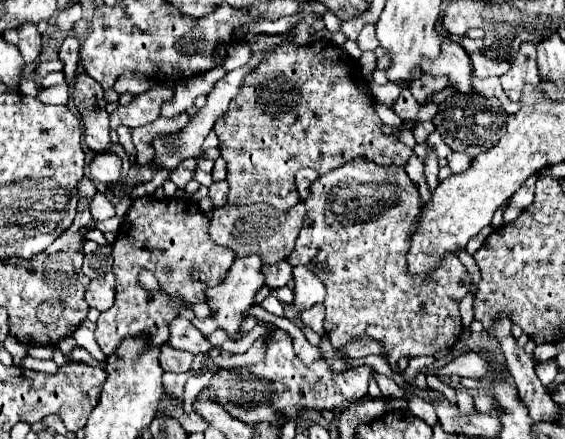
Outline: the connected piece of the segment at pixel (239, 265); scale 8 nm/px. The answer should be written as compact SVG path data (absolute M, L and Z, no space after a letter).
M257 254L237 258L233 262L233 266L229 268L225 280L217 288L209 288L209 302L207 304L215 310L215 320L217 320L219 328L227 330L229 338L237 336L239 326L243 322L243 312L253 306L253 298L255 298L257 290L265 284L265 276L263 276L261 268L263 268L263 258Z

